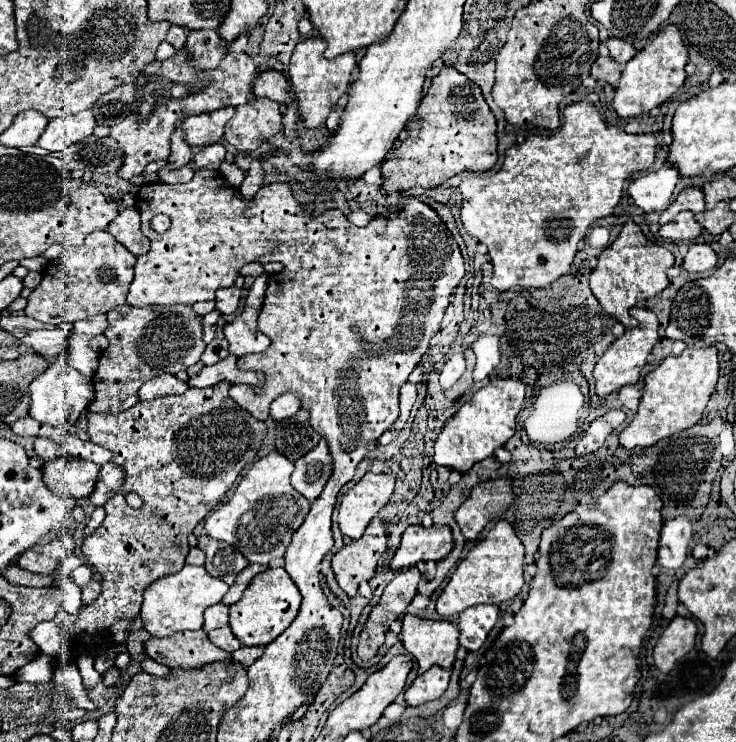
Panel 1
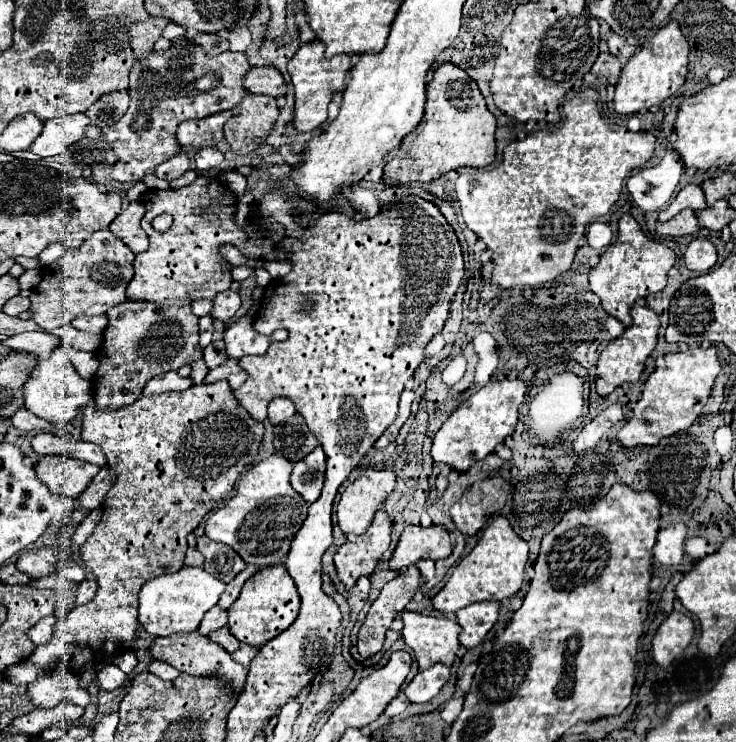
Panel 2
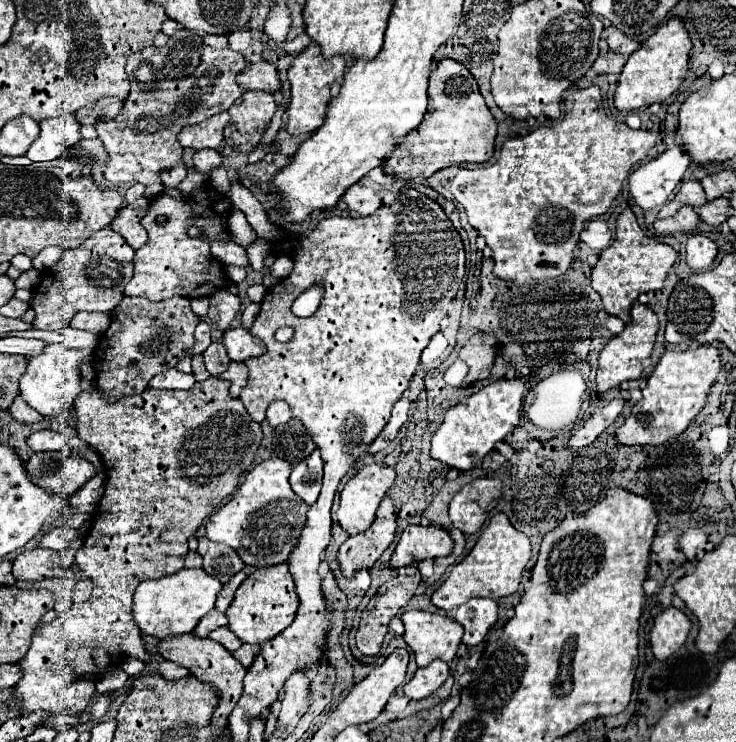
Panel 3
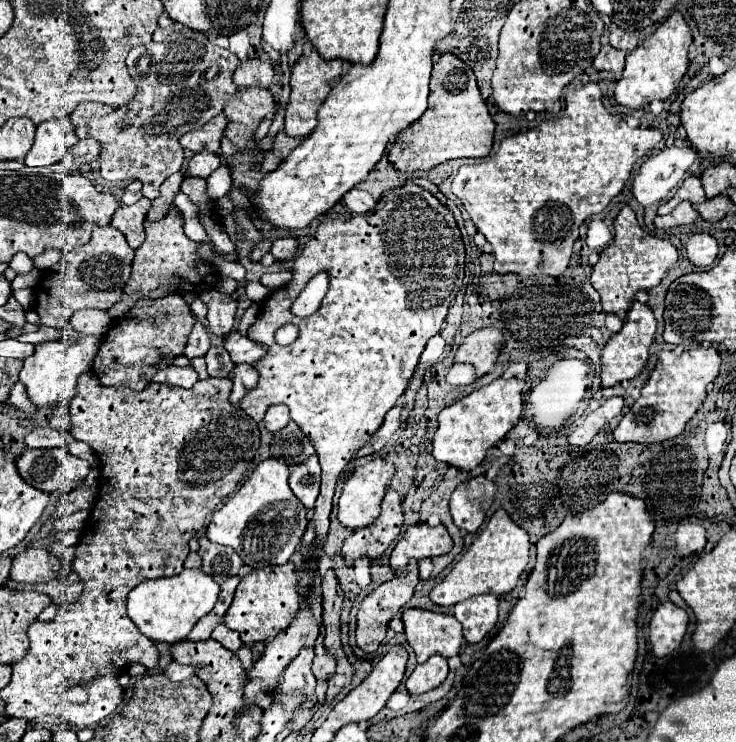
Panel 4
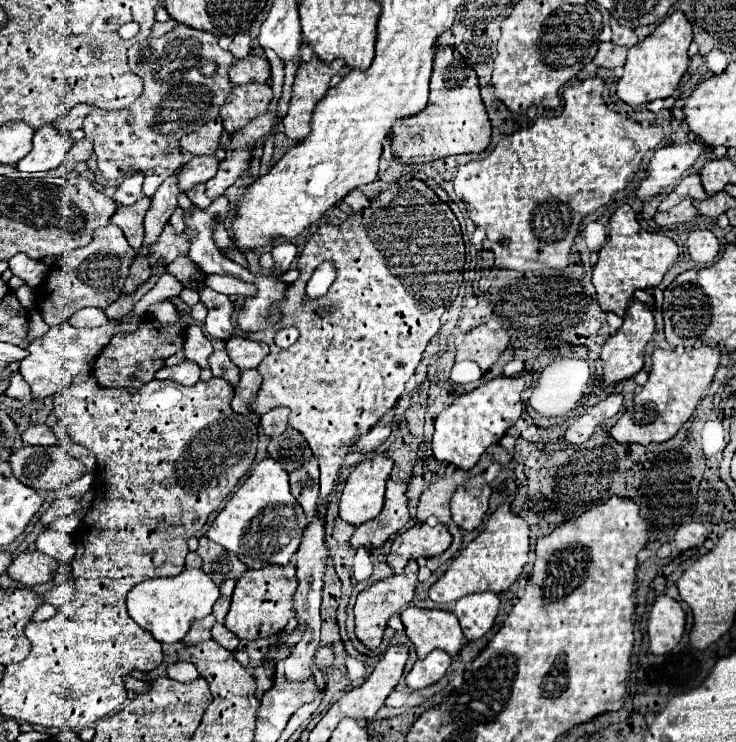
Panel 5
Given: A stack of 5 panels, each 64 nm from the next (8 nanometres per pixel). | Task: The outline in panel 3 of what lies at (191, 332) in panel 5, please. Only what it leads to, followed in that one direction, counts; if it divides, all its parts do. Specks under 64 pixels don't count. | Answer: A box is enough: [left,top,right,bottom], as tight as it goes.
[192,322,210,354]

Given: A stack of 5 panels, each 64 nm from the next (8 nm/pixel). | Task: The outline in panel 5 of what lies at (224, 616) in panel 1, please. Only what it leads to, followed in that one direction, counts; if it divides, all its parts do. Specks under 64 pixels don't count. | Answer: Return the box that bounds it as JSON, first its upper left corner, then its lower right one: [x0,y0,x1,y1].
[182,614,214,646]

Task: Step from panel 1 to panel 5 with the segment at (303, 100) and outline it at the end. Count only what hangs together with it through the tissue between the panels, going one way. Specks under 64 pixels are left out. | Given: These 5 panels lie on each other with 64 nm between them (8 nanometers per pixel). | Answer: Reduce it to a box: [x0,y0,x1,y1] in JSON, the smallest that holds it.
[284,56,344,140]

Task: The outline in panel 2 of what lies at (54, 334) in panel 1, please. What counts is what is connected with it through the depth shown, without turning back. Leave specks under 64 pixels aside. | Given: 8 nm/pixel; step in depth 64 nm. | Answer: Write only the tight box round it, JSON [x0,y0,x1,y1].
[2,330,60,358]

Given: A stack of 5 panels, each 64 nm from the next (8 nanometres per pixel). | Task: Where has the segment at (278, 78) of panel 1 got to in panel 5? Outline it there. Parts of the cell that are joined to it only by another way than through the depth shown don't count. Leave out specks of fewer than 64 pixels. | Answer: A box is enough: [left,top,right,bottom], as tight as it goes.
[228,54,270,84]

